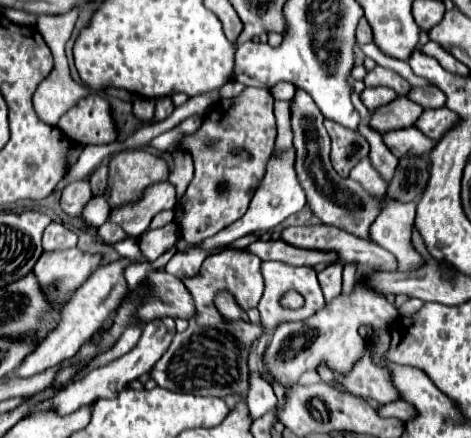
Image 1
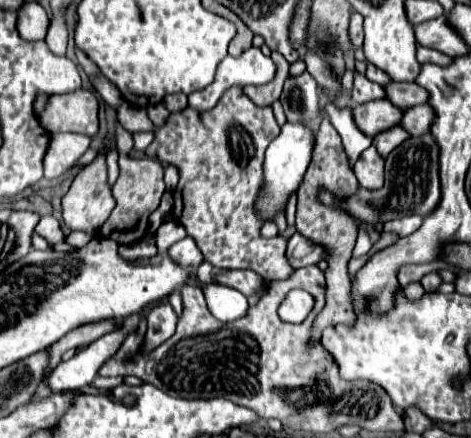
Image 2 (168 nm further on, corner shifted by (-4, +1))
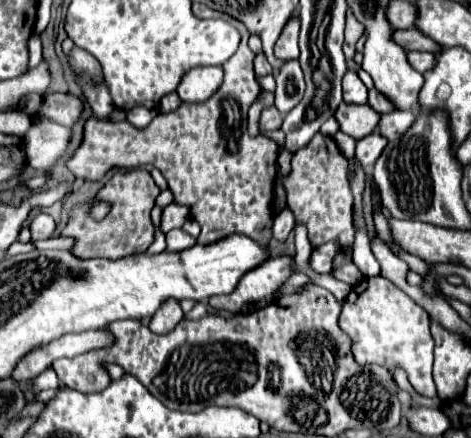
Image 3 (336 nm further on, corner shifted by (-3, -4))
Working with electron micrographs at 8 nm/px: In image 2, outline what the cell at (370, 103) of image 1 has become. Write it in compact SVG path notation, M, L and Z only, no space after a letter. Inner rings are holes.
M354 71L354 87L352 87L352 103L368 103L374 99L384 99L382 85L368 81L364 75Z

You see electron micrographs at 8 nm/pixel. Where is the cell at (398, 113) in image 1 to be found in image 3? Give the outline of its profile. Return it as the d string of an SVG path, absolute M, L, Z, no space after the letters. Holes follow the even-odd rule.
M341 104L335 112L341 132L349 134L355 140L361 140L363 136L369 136L379 126L379 112L375 112L369 104L355 106L355 104Z

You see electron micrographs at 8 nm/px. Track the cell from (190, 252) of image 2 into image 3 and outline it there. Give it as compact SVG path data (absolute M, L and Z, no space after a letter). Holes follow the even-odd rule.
M181 228L167 232L167 252L181 252L181 250L191 248L193 244L195 244L195 238L191 238Z

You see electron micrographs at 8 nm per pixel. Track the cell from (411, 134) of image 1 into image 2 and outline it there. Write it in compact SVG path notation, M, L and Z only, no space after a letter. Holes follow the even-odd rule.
M400 125L392 127L392 129L386 129L382 131L380 135L372 137L372 145L376 147L376 151L386 157L392 149L396 149L404 139L408 139L408 133L404 129L400 129Z

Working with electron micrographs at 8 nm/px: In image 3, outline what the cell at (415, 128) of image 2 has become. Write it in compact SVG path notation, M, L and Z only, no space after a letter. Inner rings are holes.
M395 110L395 112L389 112L389 114L381 116L379 132L387 140L397 140L399 136L403 136L403 132L407 132L407 128L411 128L413 122L415 122L415 114L413 112Z

